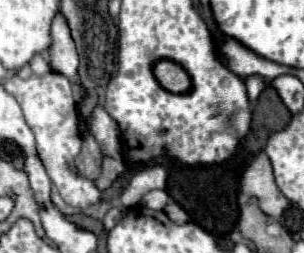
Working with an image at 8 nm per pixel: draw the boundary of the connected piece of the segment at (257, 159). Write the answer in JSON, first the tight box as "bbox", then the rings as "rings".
{"bbox":[240,152,288,218],"rings":[[[258,152],[250,164],[242,170],[240,192],[258,198],[258,206],[264,214],[278,218],[288,208],[288,200],[282,196],[274,182],[270,160],[264,152]]]}

